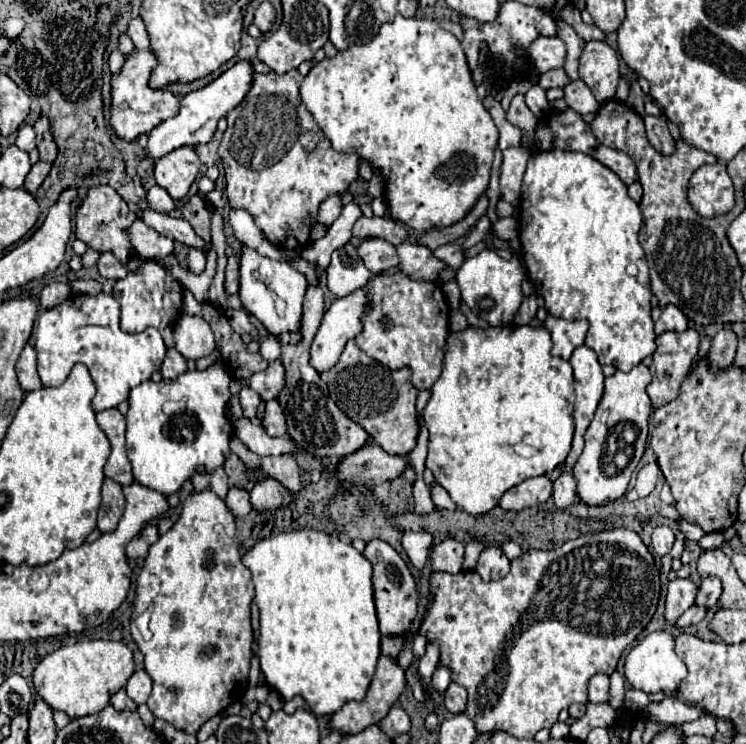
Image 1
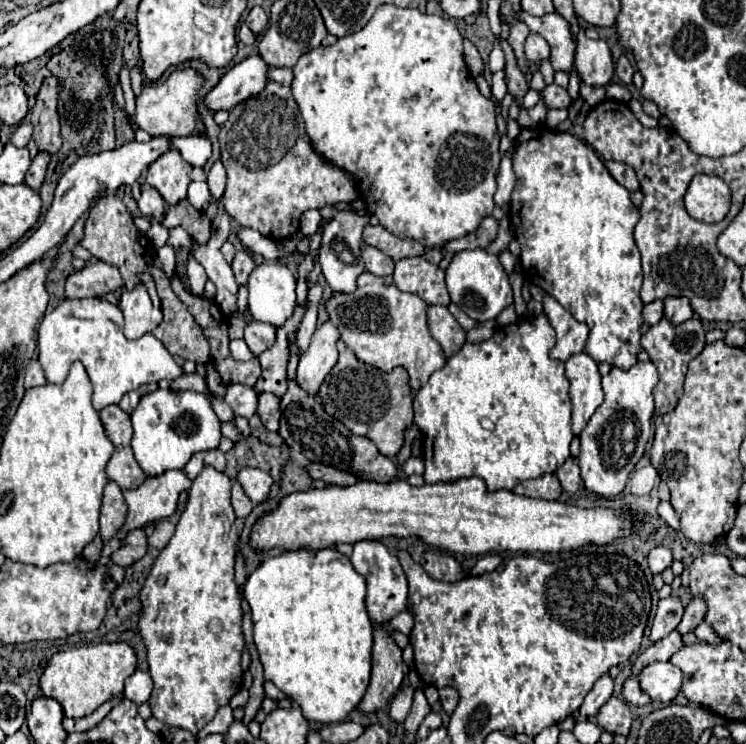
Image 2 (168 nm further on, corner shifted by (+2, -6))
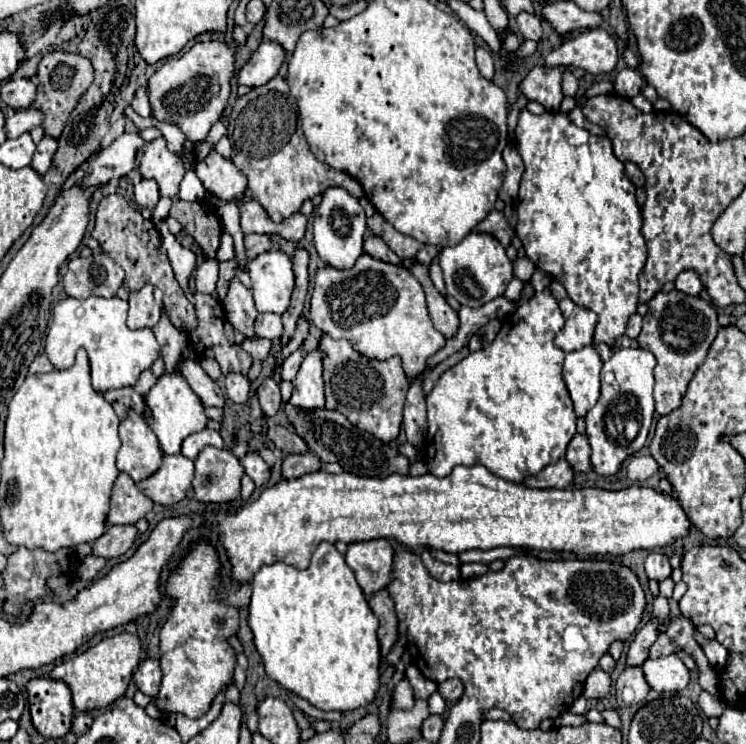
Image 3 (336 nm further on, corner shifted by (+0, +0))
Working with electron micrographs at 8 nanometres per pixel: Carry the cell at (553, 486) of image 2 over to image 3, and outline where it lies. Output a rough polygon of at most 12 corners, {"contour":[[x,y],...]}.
{"contour":[[562,458],[526,478],[528,488],[566,488],[574,472]]}

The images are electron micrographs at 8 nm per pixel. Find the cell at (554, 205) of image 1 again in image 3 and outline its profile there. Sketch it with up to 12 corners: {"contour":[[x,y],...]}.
{"contour":[[520,112],[516,234],[614,348],[646,264],[606,136]]}

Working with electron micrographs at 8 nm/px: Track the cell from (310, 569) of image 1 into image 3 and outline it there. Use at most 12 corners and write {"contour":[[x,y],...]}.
{"contour":[[322,542],[252,578],[266,674],[320,710],[374,700],[378,620]]}

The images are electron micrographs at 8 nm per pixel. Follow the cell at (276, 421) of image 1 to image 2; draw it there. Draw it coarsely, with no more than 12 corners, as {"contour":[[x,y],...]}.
{"contour":[[270,392],[258,394],[258,416],[266,430],[276,432],[280,400]]}

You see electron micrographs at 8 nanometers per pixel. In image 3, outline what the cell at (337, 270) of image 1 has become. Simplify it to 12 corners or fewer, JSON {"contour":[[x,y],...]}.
{"contour":[[344,188],[314,212],[314,244],[332,268],[364,254],[366,216]]}

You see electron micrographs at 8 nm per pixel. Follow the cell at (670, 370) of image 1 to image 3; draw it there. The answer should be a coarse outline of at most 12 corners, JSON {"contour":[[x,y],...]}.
{"contour":[[672,290],[648,302],[638,344],[658,360],[660,416],[680,406],[718,332],[716,310]]}

